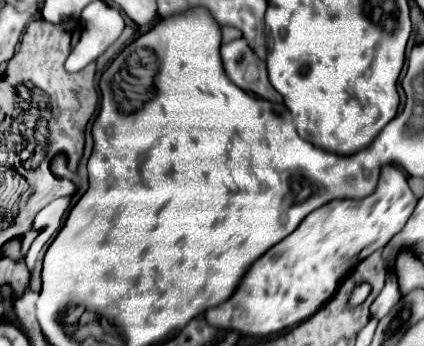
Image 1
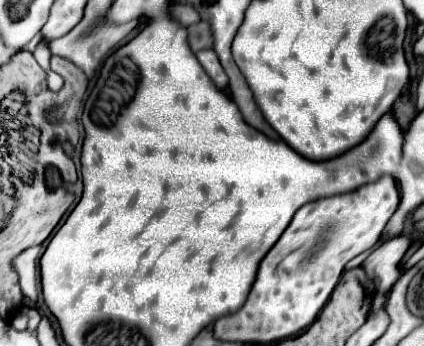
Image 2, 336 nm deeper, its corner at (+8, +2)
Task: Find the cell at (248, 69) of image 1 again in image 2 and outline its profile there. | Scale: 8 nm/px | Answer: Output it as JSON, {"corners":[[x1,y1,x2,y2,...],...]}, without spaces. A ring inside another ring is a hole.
{"corners":[[202,49,202,51,196,53,196,57,200,59,200,65,210,75,210,79,214,81,214,85,218,89,226,89,228,87,228,75,224,73,224,69,222,69,218,57,216,57,216,51,214,49]]}

